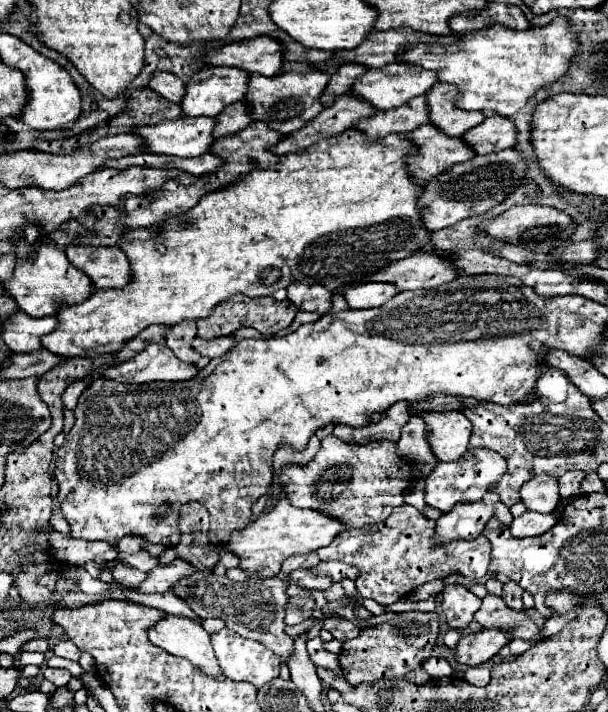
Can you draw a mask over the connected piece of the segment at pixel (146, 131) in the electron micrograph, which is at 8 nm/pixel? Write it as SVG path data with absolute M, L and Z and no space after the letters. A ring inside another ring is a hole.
M182 116L178 120L164 120L158 126L134 128L134 134L142 138L144 152L192 158L202 156L210 150L214 142L212 130L214 118Z

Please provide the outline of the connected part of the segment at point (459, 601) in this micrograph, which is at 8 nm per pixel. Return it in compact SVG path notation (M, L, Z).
M460 584L446 586L442 592L442 610L450 628L468 628L480 608L480 598L476 598L468 588Z

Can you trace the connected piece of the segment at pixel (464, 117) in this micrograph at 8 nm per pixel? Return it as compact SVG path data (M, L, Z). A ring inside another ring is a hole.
M440 82L426 92L430 124L434 124L436 128L442 128L446 136L462 136L466 130L474 128L484 120L482 112L466 112L456 108L454 96L458 96L456 88Z

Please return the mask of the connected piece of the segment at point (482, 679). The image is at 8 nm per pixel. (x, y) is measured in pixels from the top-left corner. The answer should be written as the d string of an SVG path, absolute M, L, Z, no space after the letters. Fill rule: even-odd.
M476 666L476 668L468 668L464 674L464 680L474 684L474 686L486 686L490 682L490 670L486 666Z

